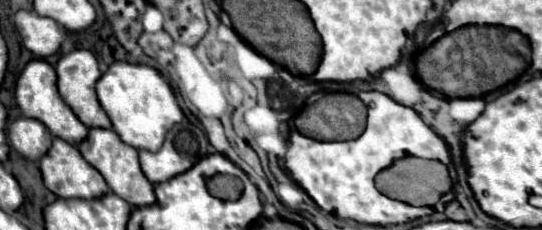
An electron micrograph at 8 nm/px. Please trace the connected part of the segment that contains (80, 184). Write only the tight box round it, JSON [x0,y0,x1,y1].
[39,137,109,199]

